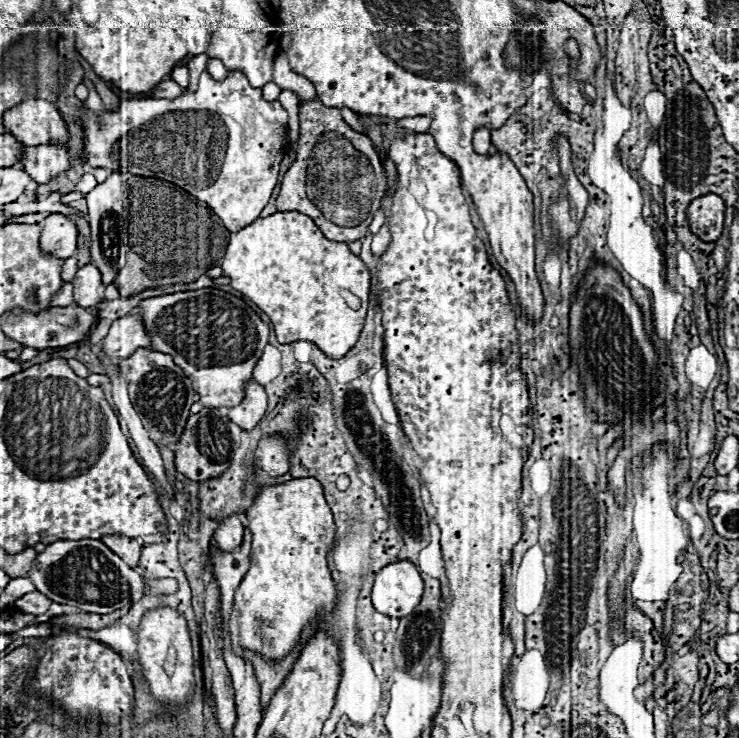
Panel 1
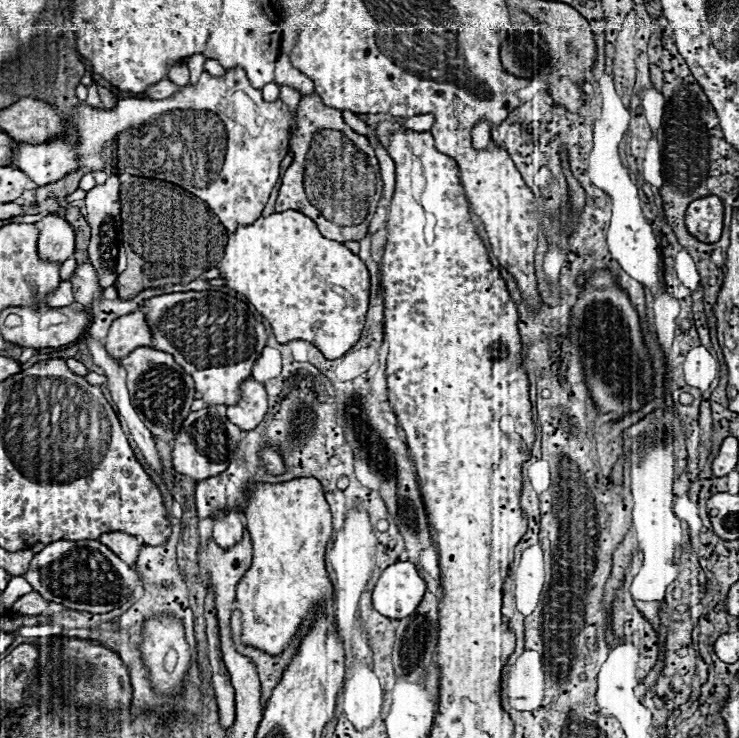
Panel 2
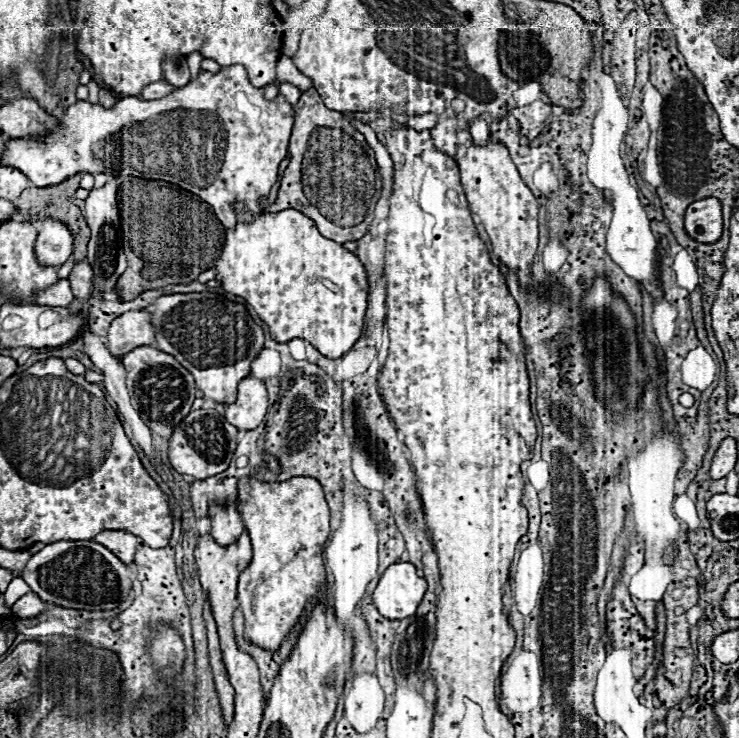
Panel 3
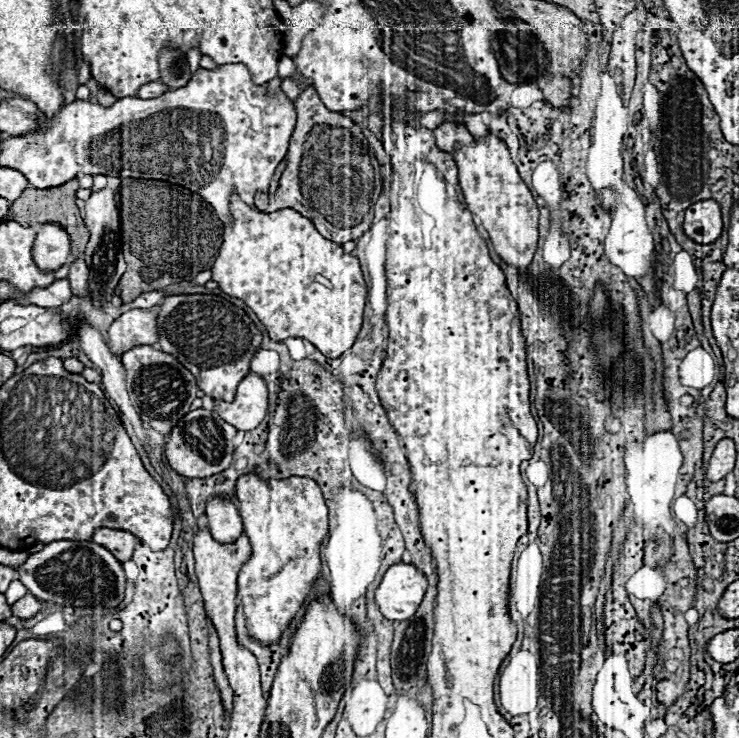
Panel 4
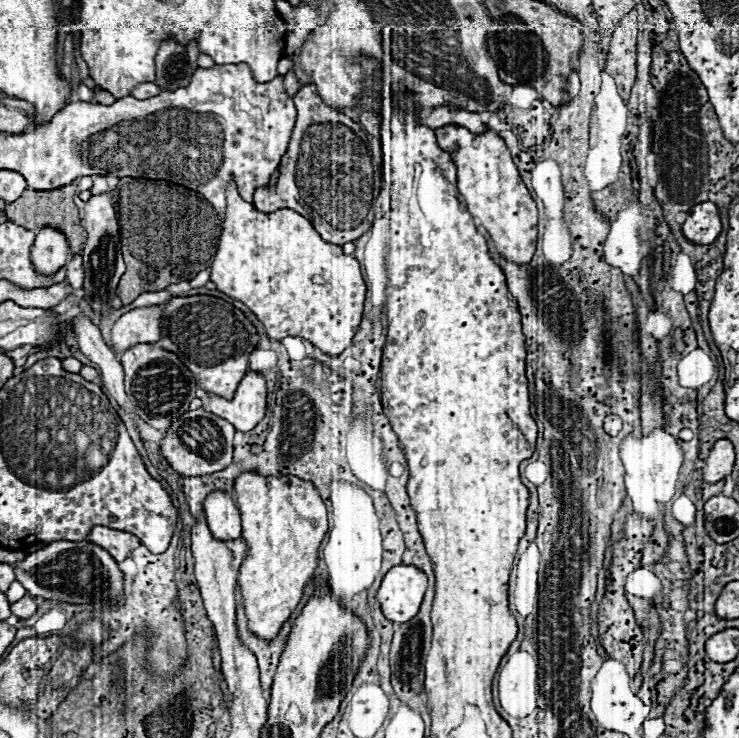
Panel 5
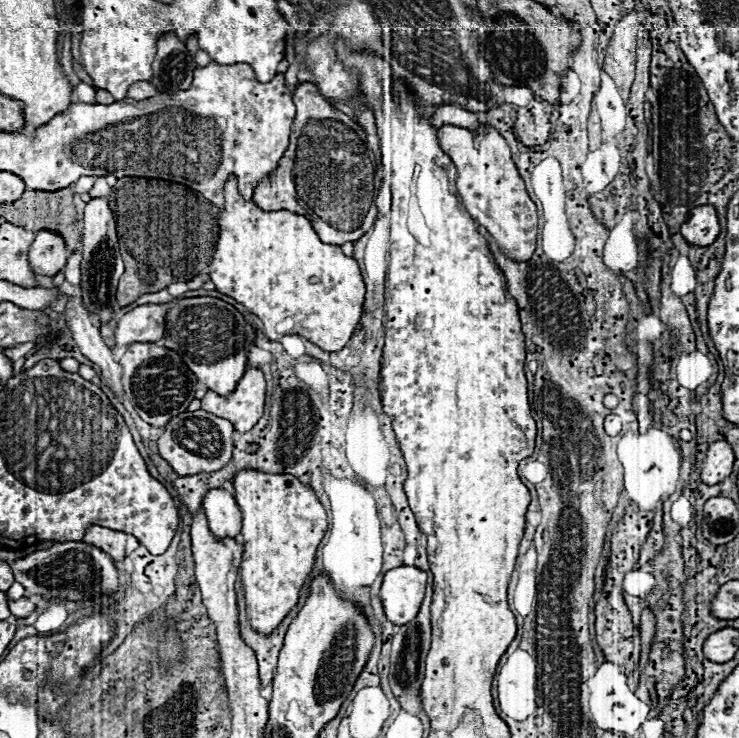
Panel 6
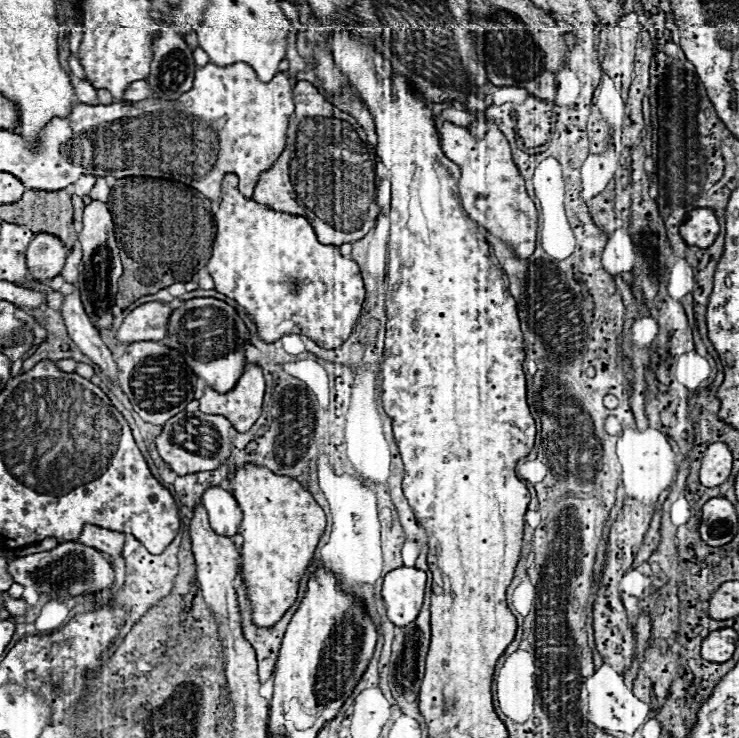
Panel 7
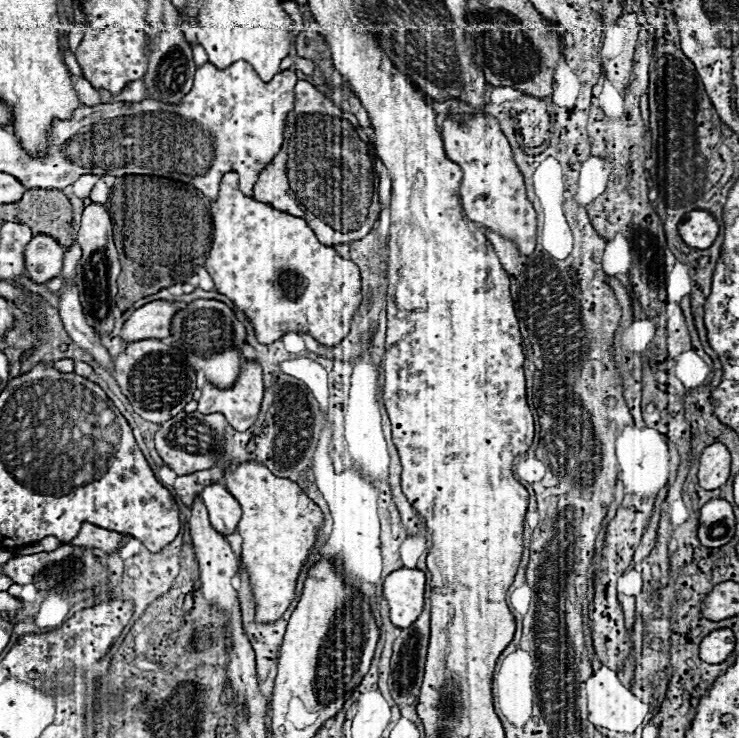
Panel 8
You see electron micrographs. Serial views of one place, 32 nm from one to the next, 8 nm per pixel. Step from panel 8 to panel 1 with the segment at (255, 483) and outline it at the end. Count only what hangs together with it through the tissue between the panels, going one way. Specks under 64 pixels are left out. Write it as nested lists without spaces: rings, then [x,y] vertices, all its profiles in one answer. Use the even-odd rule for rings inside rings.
[[[316,478],[260,488],[246,518],[252,532],[252,560],[234,596],[240,612],[240,646],[276,660],[294,648],[306,626],[320,622],[336,604],[336,584],[326,564],[336,528]]]

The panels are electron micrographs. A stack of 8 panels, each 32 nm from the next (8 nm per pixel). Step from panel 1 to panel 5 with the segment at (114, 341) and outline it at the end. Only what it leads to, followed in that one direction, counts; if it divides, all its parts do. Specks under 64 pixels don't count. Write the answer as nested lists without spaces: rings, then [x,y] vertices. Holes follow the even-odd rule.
[[[164,306],[134,308],[126,312],[112,328],[114,350],[128,350],[132,344],[154,344],[162,336],[160,320]]]

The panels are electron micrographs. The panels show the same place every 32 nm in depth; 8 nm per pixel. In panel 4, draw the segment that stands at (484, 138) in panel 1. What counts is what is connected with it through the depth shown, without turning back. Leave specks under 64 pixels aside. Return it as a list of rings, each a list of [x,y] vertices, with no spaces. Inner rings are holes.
[[[458,114],[458,122],[462,122],[474,136],[486,136],[488,124],[482,120],[480,114]]]

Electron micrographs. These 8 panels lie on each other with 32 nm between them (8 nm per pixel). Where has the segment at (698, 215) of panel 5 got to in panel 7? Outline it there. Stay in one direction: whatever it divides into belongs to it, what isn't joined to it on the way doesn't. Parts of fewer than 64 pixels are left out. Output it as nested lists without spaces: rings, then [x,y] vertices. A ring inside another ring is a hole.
[[[696,208],[688,212],[684,222],[680,224],[680,236],[688,246],[708,248],[716,240],[720,226],[710,208]]]

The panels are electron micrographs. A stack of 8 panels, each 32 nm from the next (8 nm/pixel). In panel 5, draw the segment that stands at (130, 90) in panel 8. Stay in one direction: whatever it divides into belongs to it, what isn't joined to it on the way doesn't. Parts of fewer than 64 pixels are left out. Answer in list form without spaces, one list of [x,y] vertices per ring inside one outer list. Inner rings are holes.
[[[142,82],[142,84],[138,84],[138,86],[132,90],[132,94],[130,94],[130,96],[138,98],[138,100],[146,100],[146,98],[158,96],[160,92],[162,92],[162,90],[160,90],[154,82]]]

